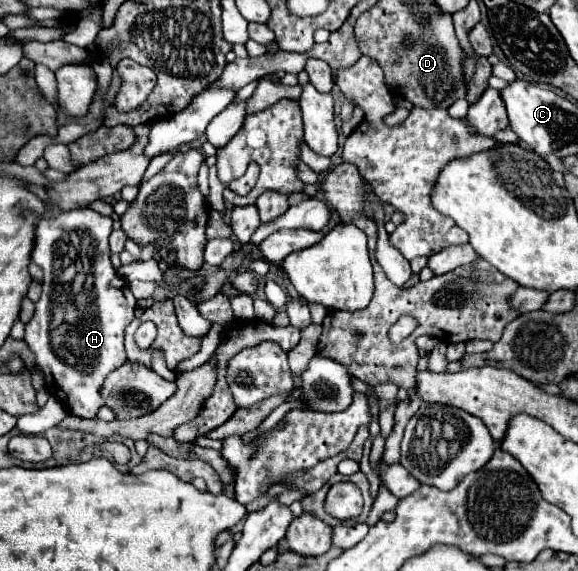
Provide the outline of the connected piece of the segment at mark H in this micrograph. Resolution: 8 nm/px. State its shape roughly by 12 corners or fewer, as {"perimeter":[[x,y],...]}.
{"perimeter":[[112,220],[38,222],[42,296],[24,342],[80,418],[126,362],[136,300],[110,264]]}

